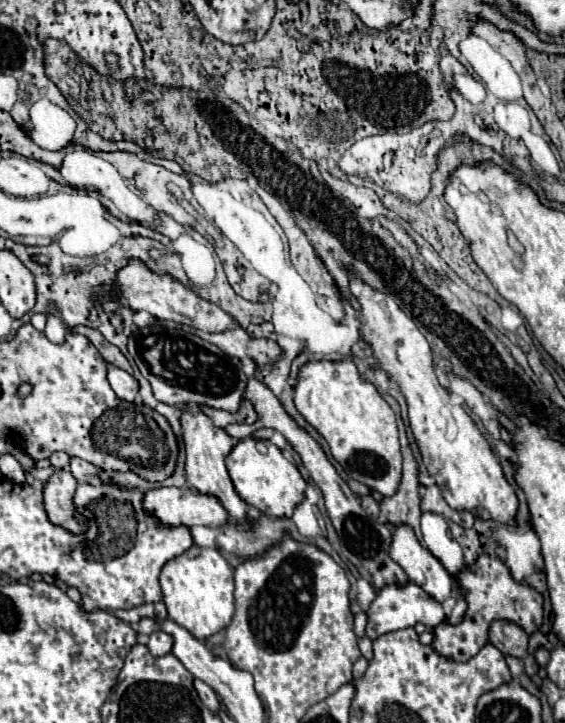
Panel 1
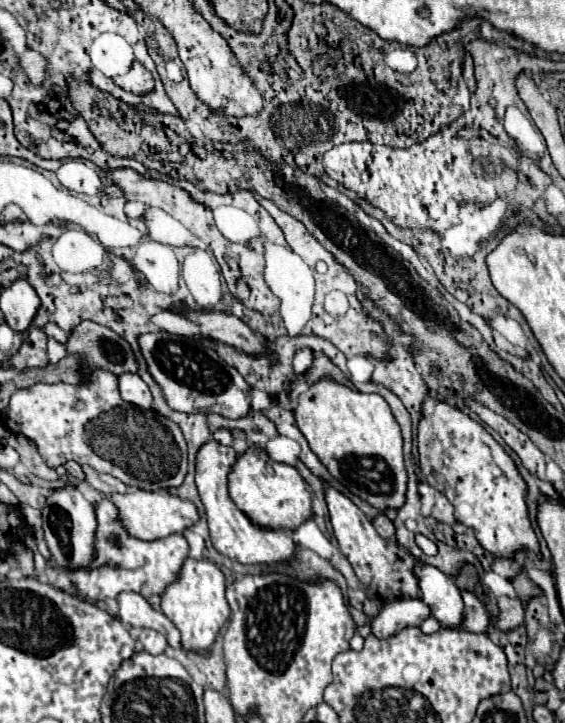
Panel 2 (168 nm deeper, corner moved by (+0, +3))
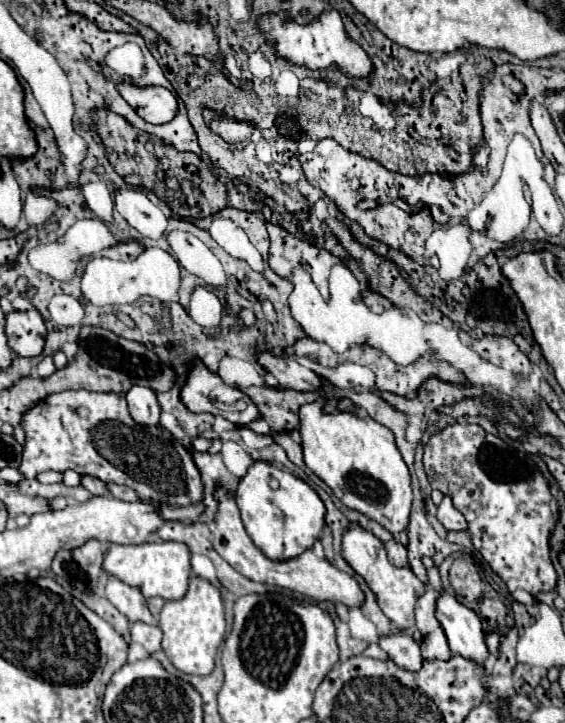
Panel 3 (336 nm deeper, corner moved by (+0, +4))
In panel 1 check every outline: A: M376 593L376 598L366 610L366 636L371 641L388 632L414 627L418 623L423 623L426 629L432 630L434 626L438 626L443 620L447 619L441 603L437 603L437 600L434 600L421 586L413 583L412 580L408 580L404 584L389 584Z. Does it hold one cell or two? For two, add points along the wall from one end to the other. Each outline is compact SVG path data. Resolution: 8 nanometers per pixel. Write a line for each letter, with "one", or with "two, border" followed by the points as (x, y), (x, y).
A: one

